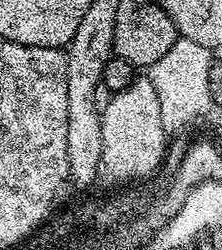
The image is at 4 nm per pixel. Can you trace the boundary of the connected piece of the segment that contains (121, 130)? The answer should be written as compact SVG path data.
M137 77L130 88L113 94L100 119L103 169L121 178L124 184L151 179L152 173L164 162L164 149L169 138L162 124L162 107L158 104L158 92L154 92L151 77Z

